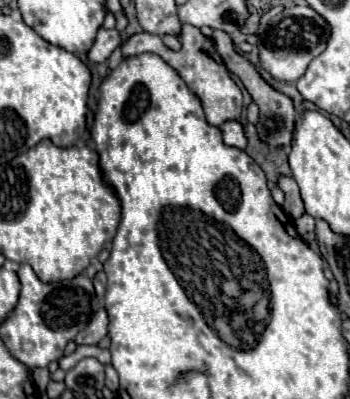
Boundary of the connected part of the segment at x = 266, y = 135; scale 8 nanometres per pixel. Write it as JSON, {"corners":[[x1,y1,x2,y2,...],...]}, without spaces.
{"corners":[[215,30,213,36,211,36,211,40,215,42,215,48,217,48,219,56,223,58,225,66,229,68,229,72,233,72,235,76,239,76,239,80,243,82,243,86,247,88,247,92,253,96,255,104,257,104,259,110,261,110,259,122,257,122,257,136,259,136,259,140,261,140,263,144,267,144,269,148,289,146,291,140,293,140,293,128,295,128,295,108,293,108,291,98,287,98,285,94,273,90,273,88,257,74,257,70,253,68,253,64,251,64,245,56,241,56,239,52,233,50,233,42,231,42,231,38,229,38,225,32]]}

